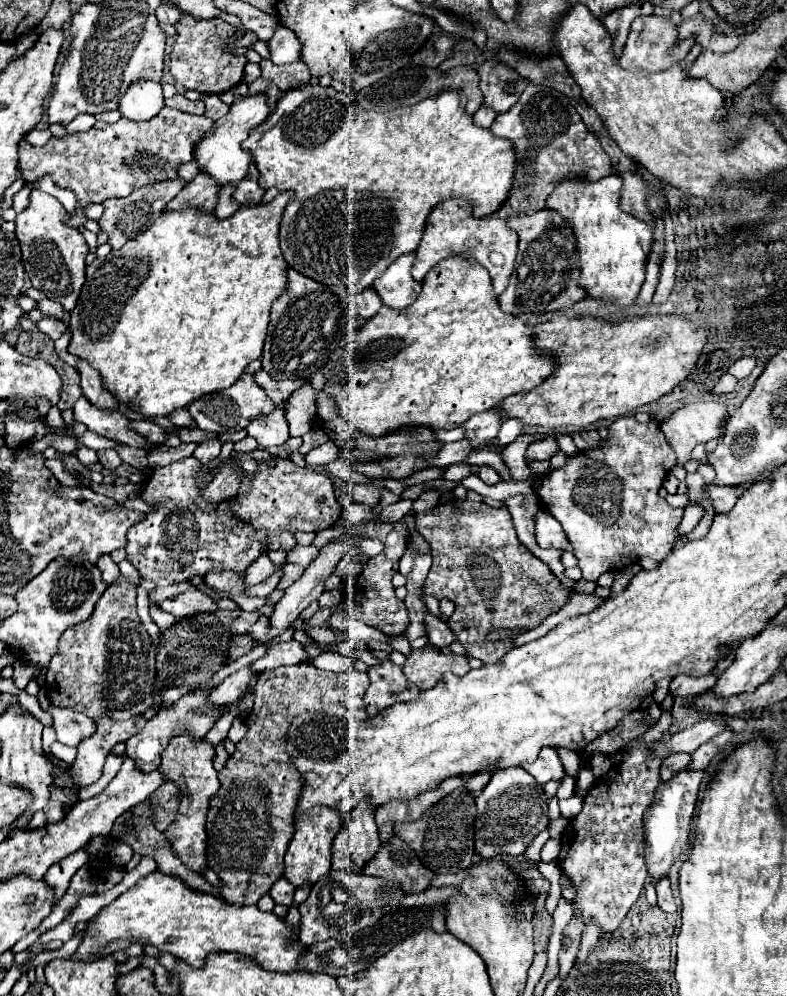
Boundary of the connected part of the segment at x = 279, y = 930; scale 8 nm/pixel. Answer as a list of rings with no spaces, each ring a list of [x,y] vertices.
[[[155,869],[101,909],[89,923],[73,959],[91,961],[125,949],[129,943],[151,943],[161,951],[185,959],[191,967],[203,967],[205,957],[213,951],[233,951],[255,959],[269,971],[295,973],[299,971],[299,957],[307,951],[307,945],[297,937],[299,927],[289,925],[275,913],[265,913],[257,905],[231,905],[223,897],[195,891],[179,881],[179,877],[167,877],[167,873]]]

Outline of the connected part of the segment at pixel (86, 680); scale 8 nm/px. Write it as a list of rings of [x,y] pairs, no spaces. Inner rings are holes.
[[[121,575],[115,583],[107,587],[95,605],[91,617],[79,625],[73,625],[59,639],[59,653],[51,659],[47,671],[47,695],[53,705],[71,707],[85,713],[91,719],[101,715],[113,719],[129,719],[133,715],[145,713],[153,705],[153,681],[155,681],[155,647],[137,615],[137,589]]]

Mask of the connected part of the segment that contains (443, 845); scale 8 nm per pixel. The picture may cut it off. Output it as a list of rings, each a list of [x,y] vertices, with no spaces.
[[[465,789],[449,793],[435,805],[427,807],[427,811],[423,811],[423,817],[419,817],[419,821],[395,825],[393,831],[409,843],[409,847],[417,853],[419,861],[433,873],[459,873],[461,869],[473,863],[475,855],[475,845],[473,845],[475,797],[477,793]]]

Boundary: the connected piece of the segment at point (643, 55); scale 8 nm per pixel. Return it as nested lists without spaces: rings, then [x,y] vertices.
[[[643,15],[643,17],[637,17],[631,25],[631,33],[621,55],[621,65],[625,69],[647,69],[647,71],[667,69],[673,61],[681,61],[689,53],[693,43],[695,43],[695,37],[679,39],[677,27],[673,25],[673,21],[669,21],[669,17]]]

